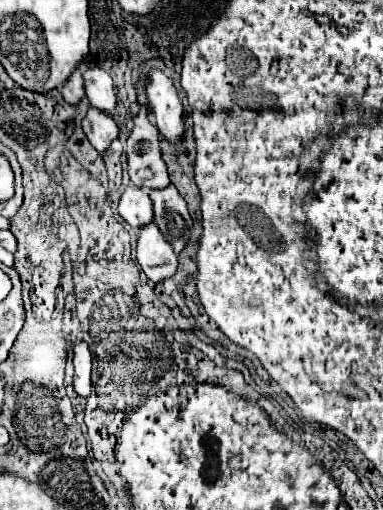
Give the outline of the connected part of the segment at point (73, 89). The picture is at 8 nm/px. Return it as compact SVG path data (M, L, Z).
M79 63L79 65L75 67L75 71L69 75L69 79L65 81L65 85L61 87L61 95L65 97L65 101L69 101L69 103L73 103L73 105L77 105L77 103L85 97L83 77L81 77L81 65L83 65L83 63Z

